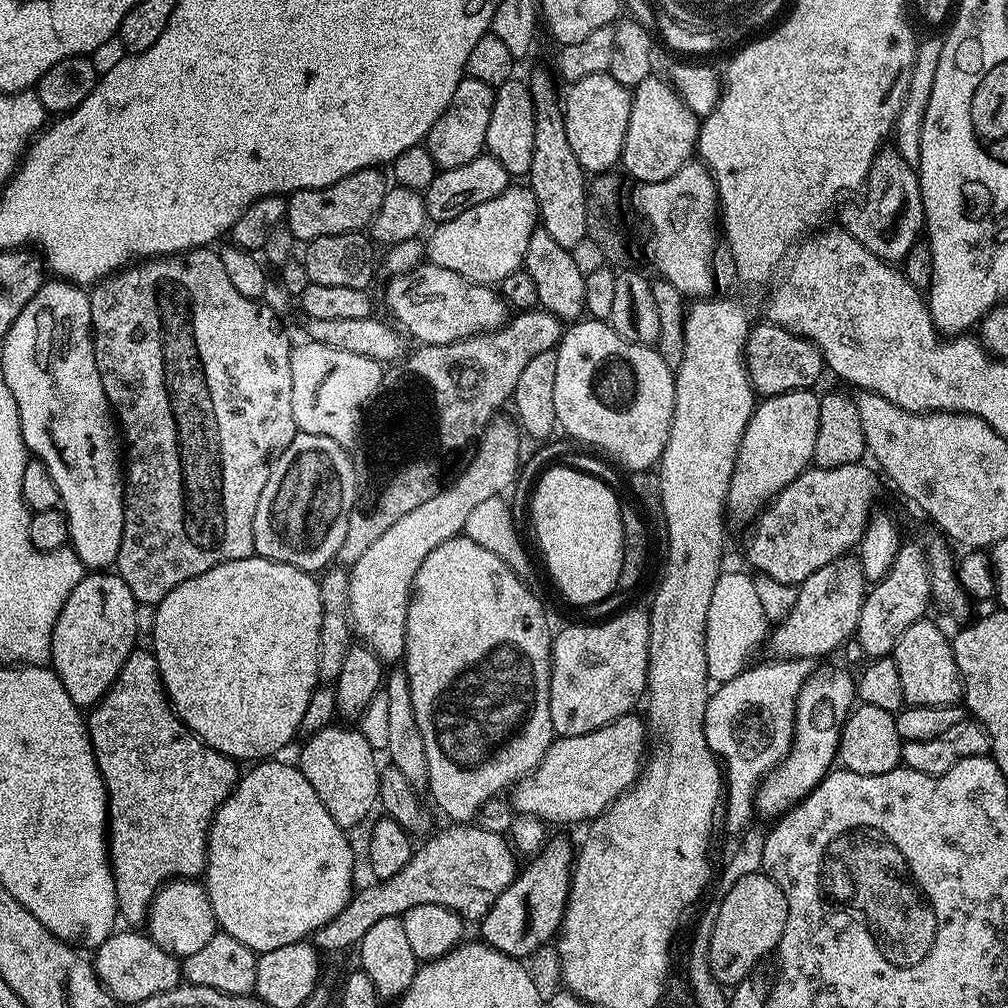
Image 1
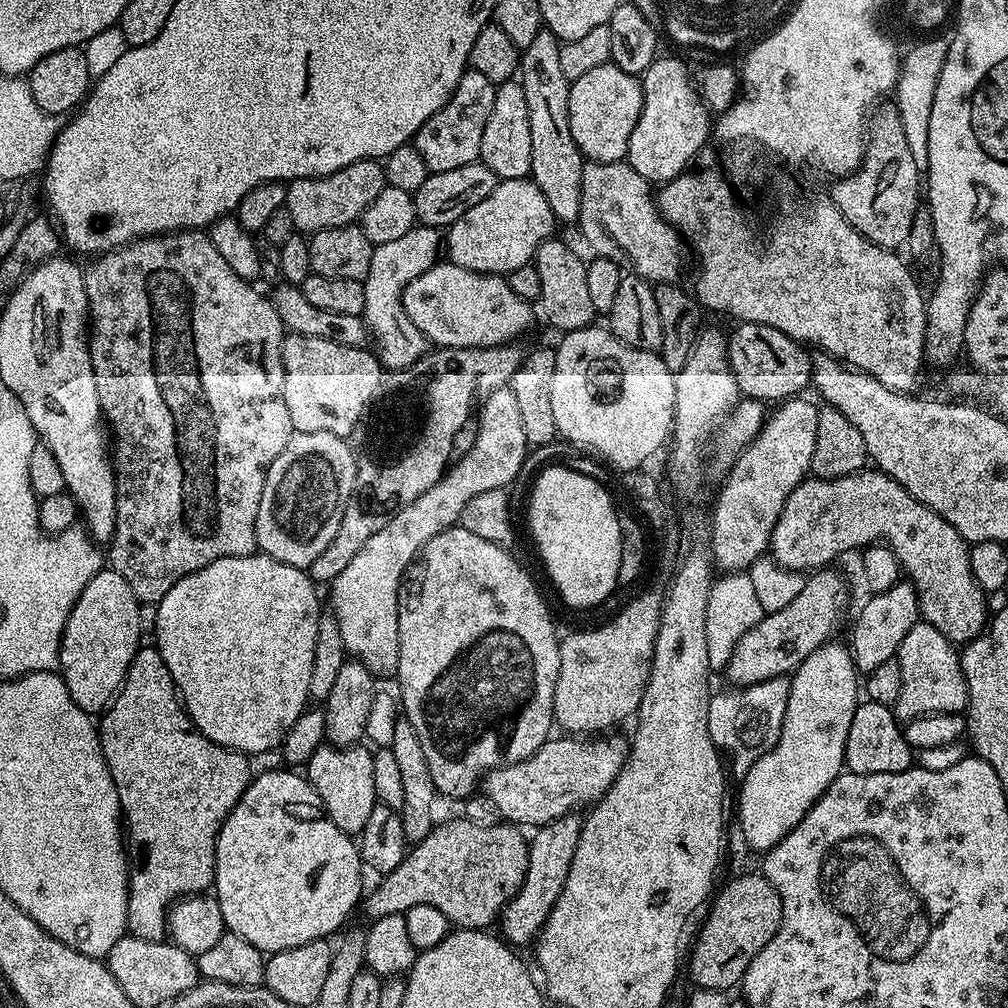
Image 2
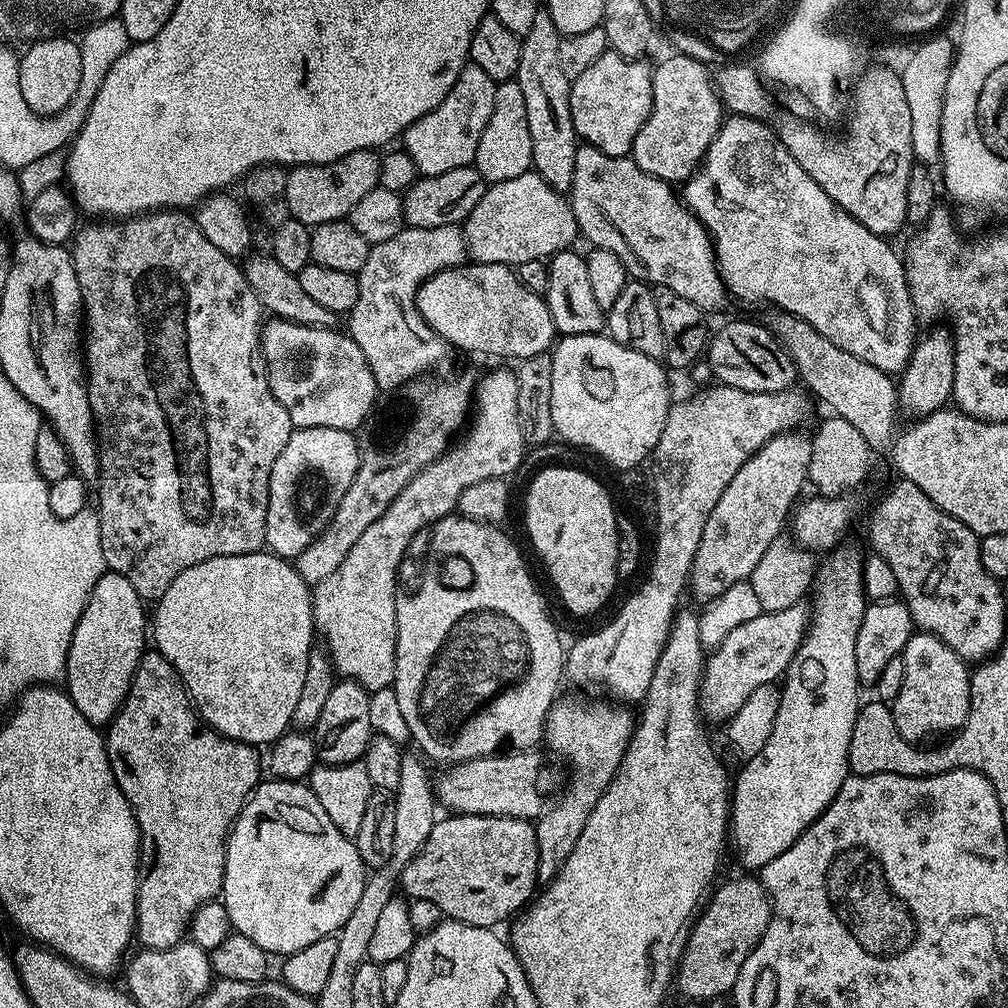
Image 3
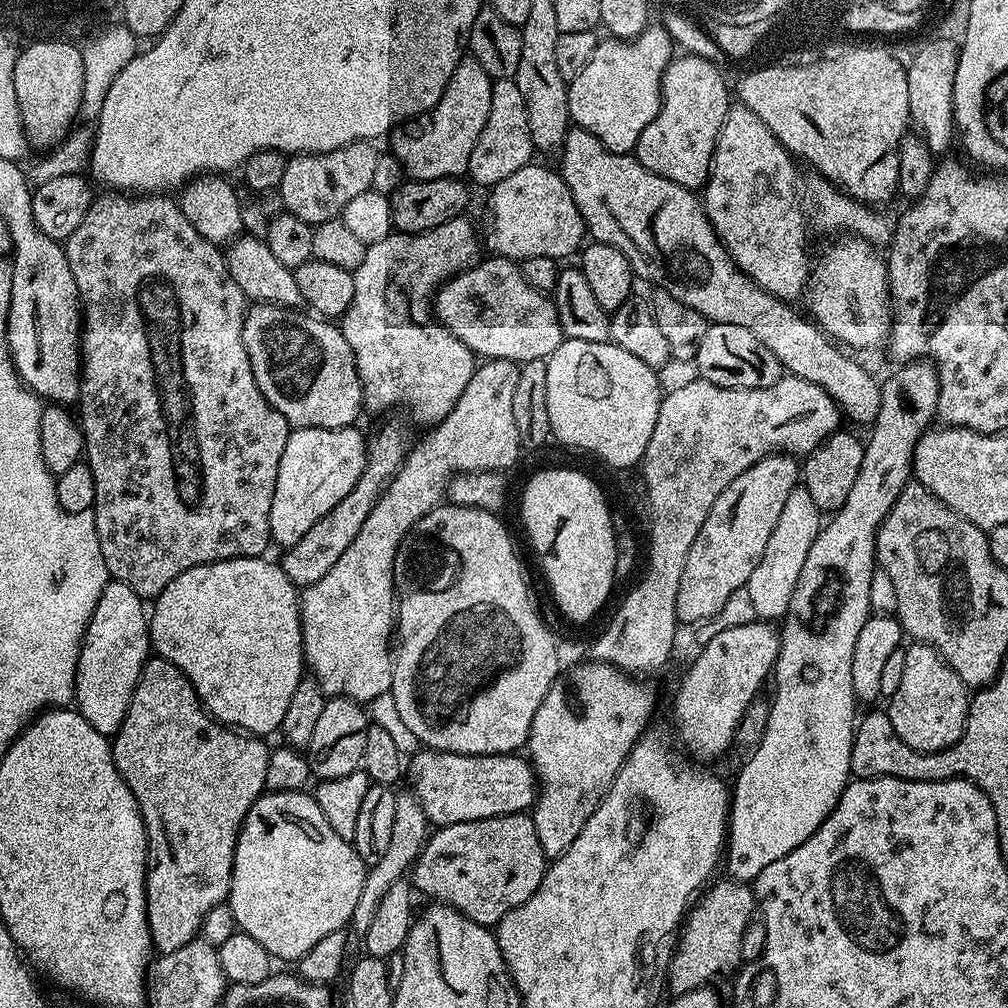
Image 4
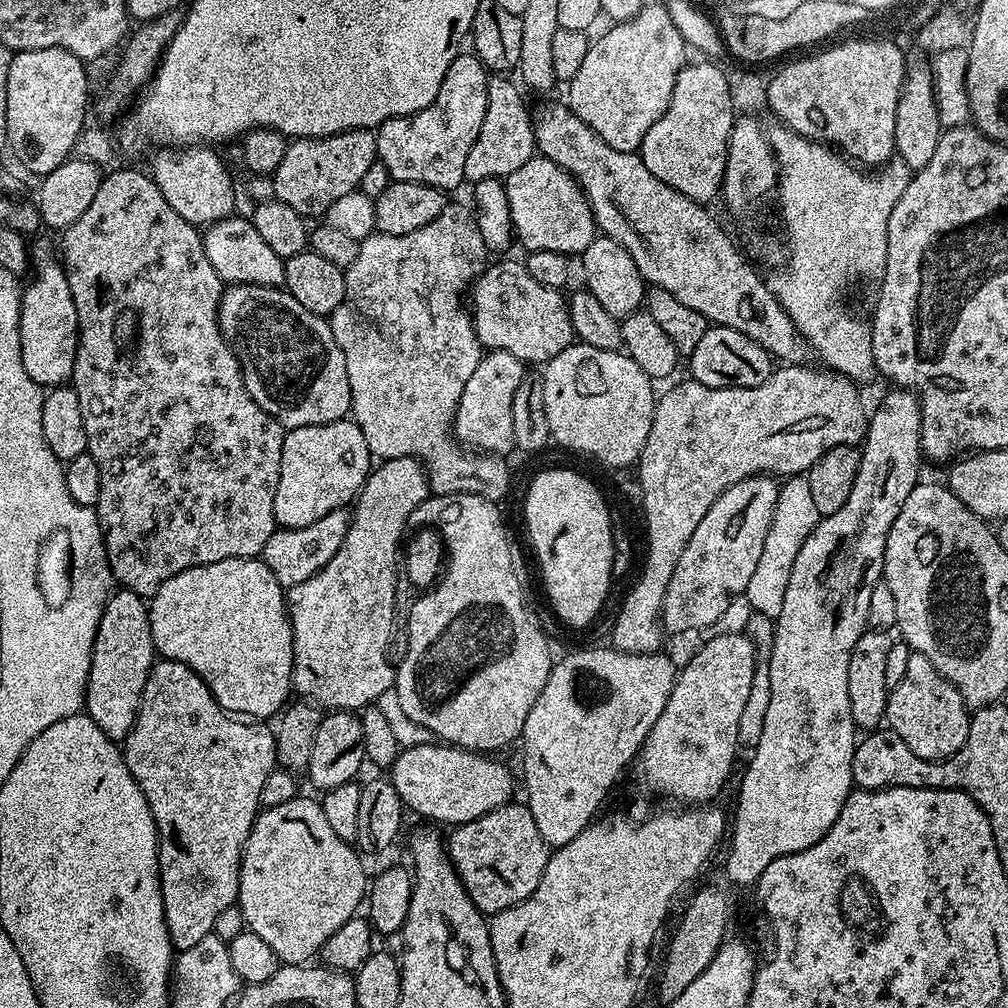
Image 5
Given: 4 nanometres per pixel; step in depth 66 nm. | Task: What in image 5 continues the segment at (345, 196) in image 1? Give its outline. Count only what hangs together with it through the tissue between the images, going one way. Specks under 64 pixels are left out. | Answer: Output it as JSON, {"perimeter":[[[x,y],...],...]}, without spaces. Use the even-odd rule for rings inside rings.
{"perimeter":[[[351,128],[319,138],[296,138],[289,143],[282,162],[278,162],[278,170],[271,175],[274,194],[302,217],[323,217],[338,198],[359,189],[366,170],[374,163],[377,163],[376,134],[367,128]]]}

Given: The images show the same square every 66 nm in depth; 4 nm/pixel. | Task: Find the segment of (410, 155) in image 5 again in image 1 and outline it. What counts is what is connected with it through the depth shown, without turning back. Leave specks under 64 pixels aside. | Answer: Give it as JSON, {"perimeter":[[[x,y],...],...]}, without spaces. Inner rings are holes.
{"perimeter":[[[461,80],[458,90],[454,90],[454,98],[450,98],[450,106],[430,126],[426,137],[426,146],[434,158],[437,169],[457,168],[474,162],[485,151],[486,126],[490,126],[490,110],[494,106],[495,91],[486,82]]]}

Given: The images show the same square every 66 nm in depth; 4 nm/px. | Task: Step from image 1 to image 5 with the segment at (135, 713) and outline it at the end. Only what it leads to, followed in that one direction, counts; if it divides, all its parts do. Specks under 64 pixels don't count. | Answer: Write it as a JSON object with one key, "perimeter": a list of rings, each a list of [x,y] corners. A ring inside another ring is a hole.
{"perimeter":[[[160,658],[153,663],[150,674],[146,678],[146,686],[142,690],[136,721],[129,730],[128,737],[122,742],[122,751],[126,766],[130,770],[134,782],[138,782],[138,786],[150,806],[150,814],[156,823],[158,837],[156,857],[160,867],[160,894],[164,907],[164,921],[172,939],[173,949],[177,953],[182,953],[190,950],[190,946],[196,945],[197,942],[202,942],[202,938],[213,935],[218,922],[218,914],[222,914],[222,910],[226,910],[226,906],[237,903],[240,894],[240,855],[244,853],[244,843],[250,834],[252,823],[255,822],[261,811],[262,785],[265,784],[266,778],[270,778],[270,774],[277,771],[278,768],[276,737],[273,729],[267,723],[249,722],[244,718],[237,718],[222,706],[218,706],[218,702],[206,686],[206,682],[202,682],[202,678],[198,678],[198,674],[194,674],[194,670],[190,670],[190,666],[186,666],[182,662]]]}

